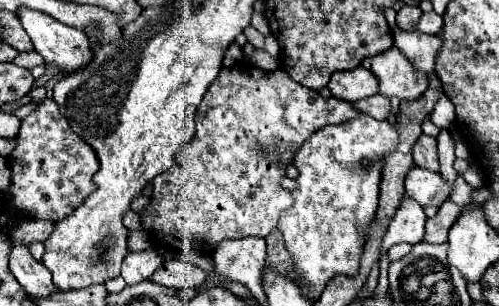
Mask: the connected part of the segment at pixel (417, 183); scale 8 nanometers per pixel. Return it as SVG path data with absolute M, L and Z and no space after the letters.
M412 166L406 174L406 194L420 206L440 206L452 192L452 186L442 180L442 174Z

